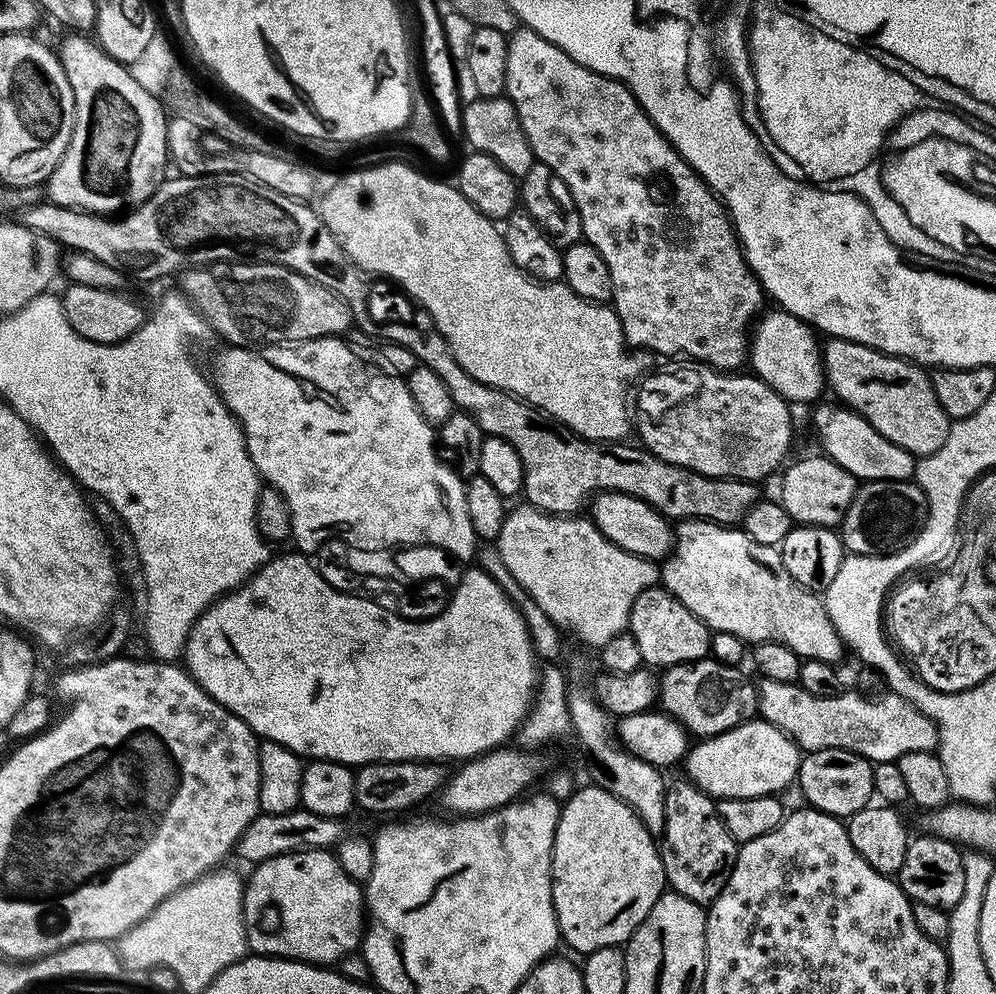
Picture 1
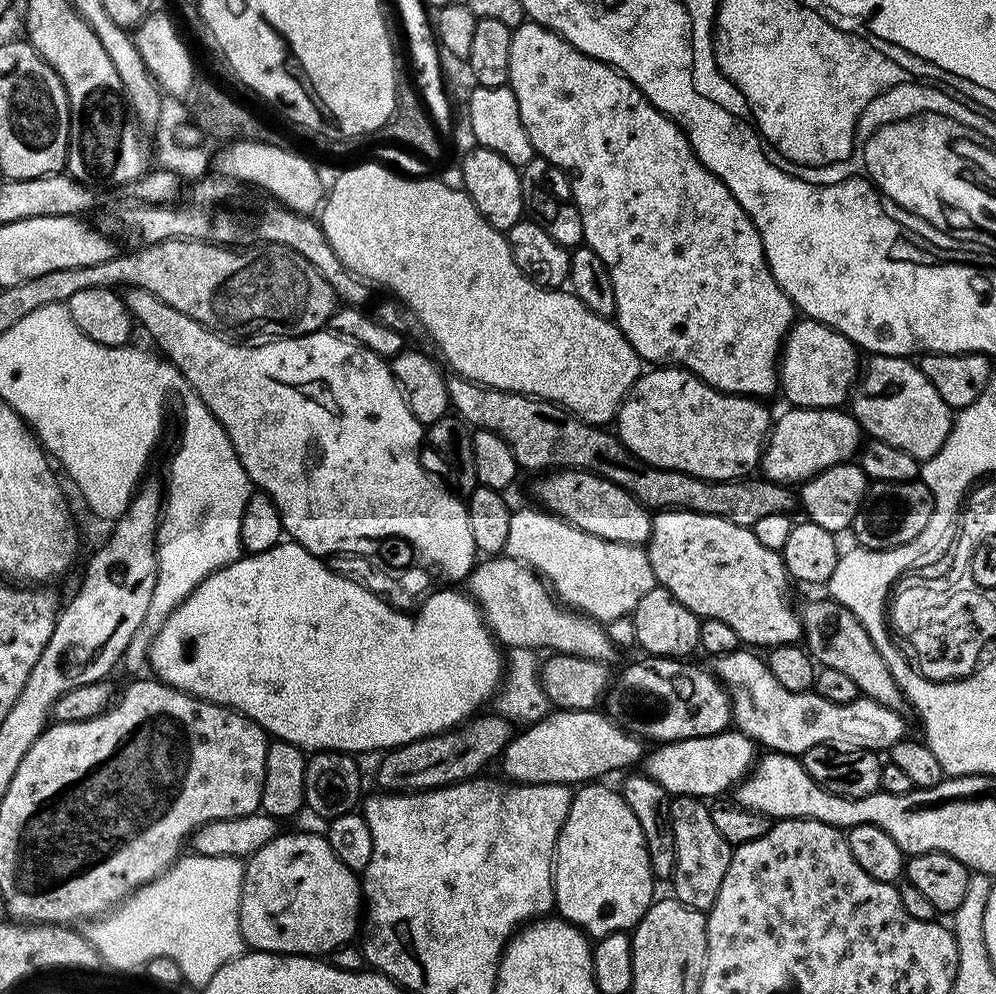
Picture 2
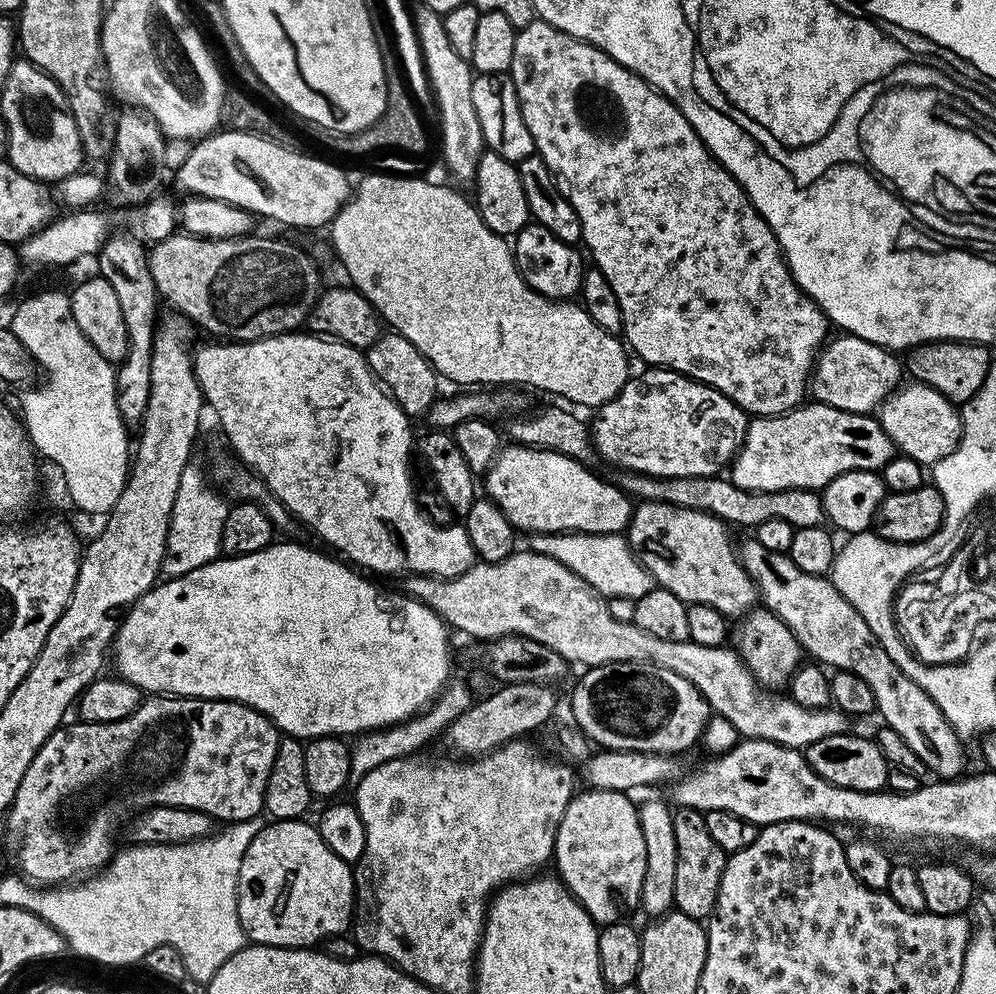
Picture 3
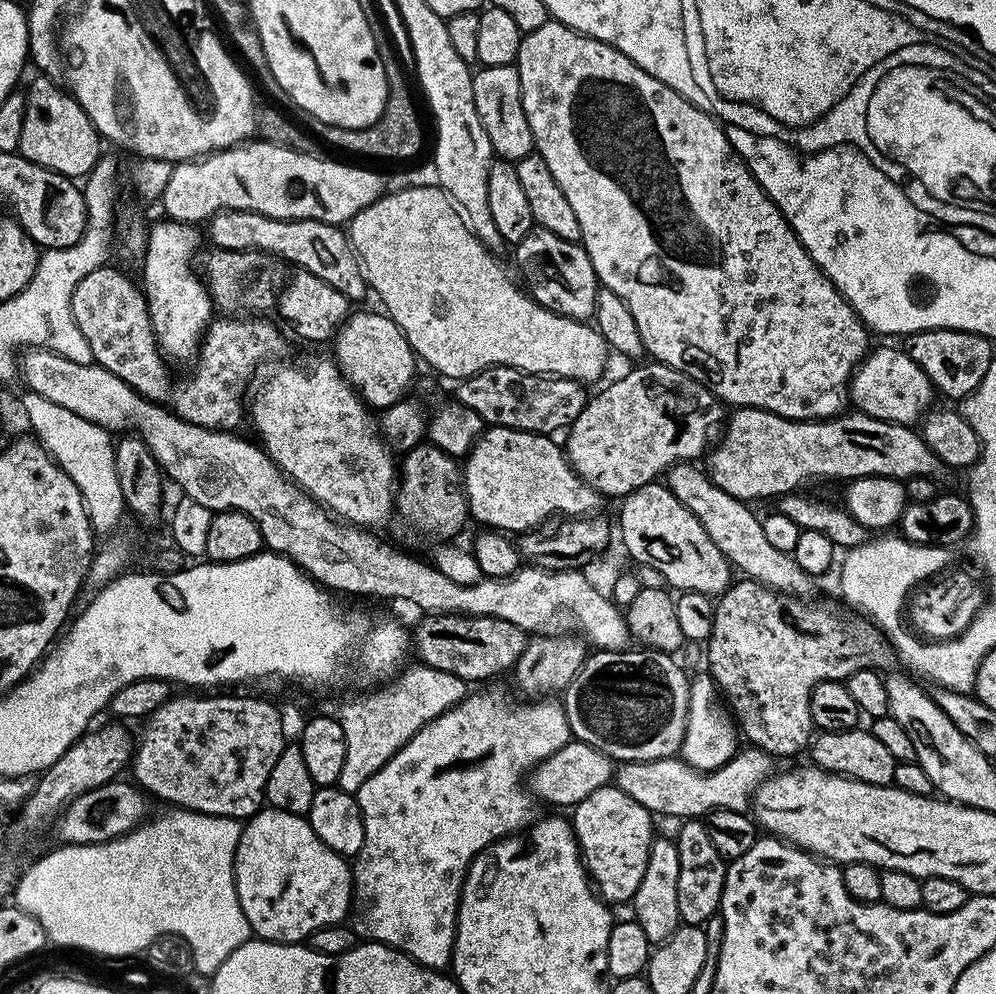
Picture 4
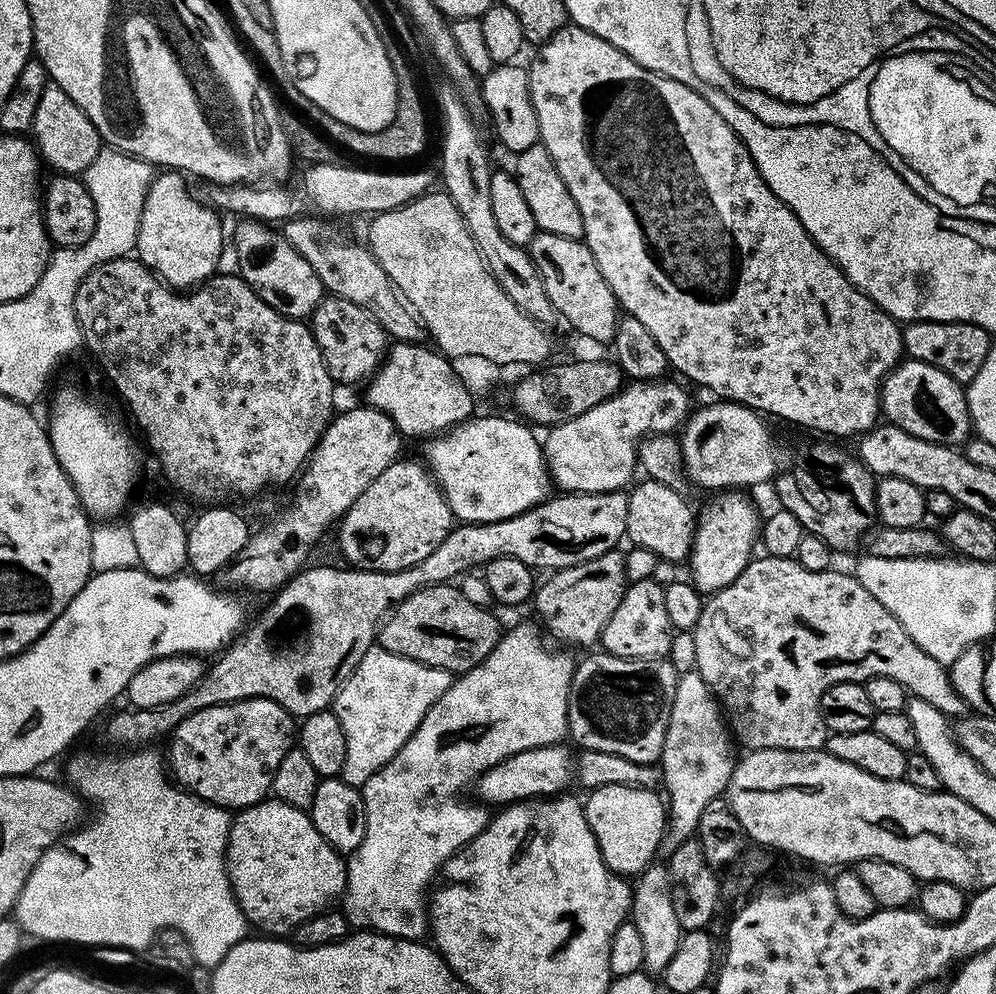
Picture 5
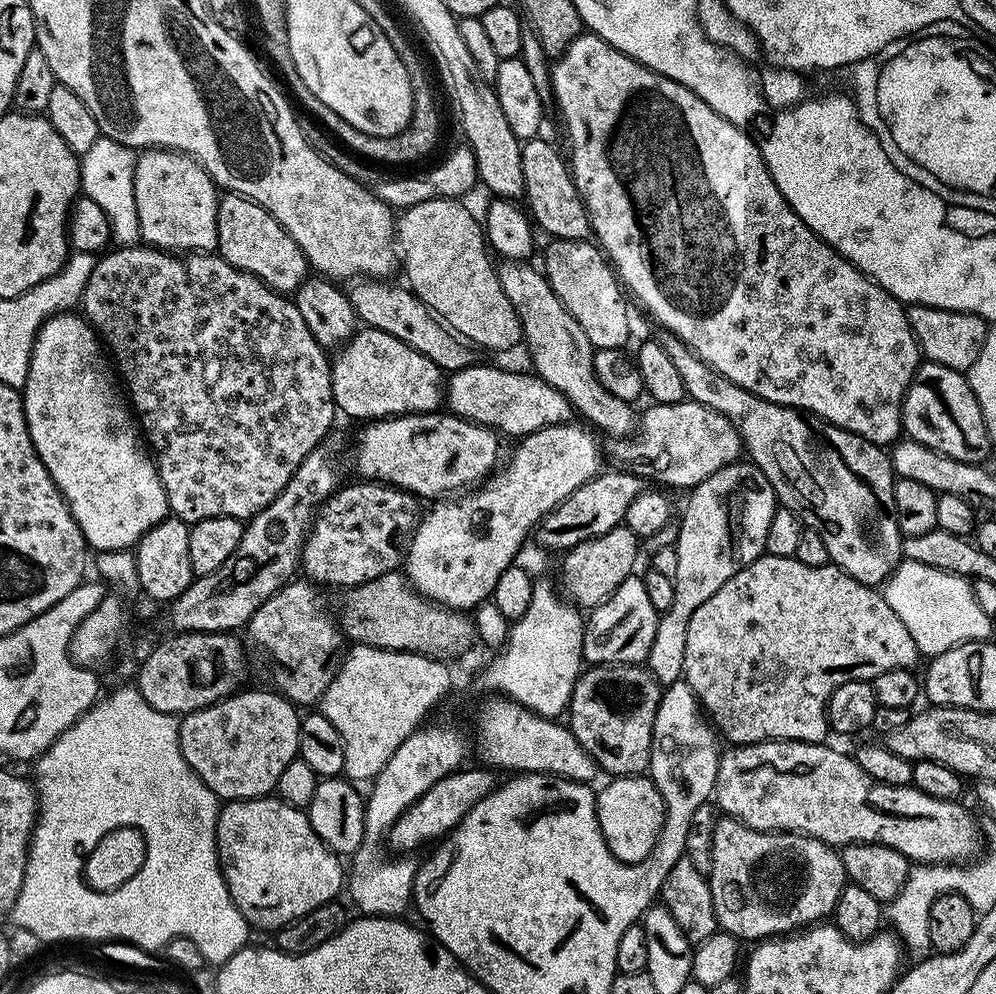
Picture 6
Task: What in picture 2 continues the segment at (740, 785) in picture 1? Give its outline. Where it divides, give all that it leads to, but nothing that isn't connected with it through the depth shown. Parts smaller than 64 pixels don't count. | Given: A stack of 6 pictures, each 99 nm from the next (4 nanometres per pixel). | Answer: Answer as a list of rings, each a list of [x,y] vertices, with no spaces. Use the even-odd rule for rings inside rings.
[[[739,730],[719,732],[713,736],[690,738],[689,740],[670,740],[647,753],[642,760],[643,775],[649,776],[658,786],[662,786],[673,797],[698,796],[701,798],[719,797],[748,775],[758,756],[754,741]]]

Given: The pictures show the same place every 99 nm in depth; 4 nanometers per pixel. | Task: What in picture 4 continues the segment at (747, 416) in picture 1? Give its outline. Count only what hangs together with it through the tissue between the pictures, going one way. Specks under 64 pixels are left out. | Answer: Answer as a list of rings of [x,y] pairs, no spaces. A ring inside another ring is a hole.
[[[641,363],[636,366],[641,368],[636,368],[633,372],[626,373],[621,380],[606,385],[597,396],[595,393],[566,432],[569,464],[604,498],[629,496],[634,490],[663,477],[672,465],[684,461],[699,461],[699,456],[704,456],[706,449],[713,443],[712,435],[721,431],[726,420],[725,405],[717,400],[705,384],[700,384],[665,364],[647,363]]]

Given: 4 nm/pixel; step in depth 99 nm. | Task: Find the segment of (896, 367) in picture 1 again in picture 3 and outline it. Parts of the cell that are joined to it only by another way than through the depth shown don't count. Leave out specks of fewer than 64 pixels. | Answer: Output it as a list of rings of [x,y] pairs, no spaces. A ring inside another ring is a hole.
[[[915,382],[901,383],[880,403],[878,419],[882,430],[903,455],[917,460],[922,466],[937,464],[960,444],[962,416],[957,405],[947,400],[938,390]]]

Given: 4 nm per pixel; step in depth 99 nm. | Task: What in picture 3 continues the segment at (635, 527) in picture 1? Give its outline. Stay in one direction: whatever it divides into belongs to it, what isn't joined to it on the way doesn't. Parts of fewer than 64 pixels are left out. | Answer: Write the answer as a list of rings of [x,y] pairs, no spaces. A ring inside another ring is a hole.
[[[515,442],[501,447],[496,461],[483,473],[482,488],[487,499],[494,501],[506,514],[506,518],[521,533],[592,533],[610,535],[623,533],[632,521],[633,501],[611,479],[603,480],[588,469],[587,463],[570,458],[566,454],[551,452],[545,448],[528,448]]]

